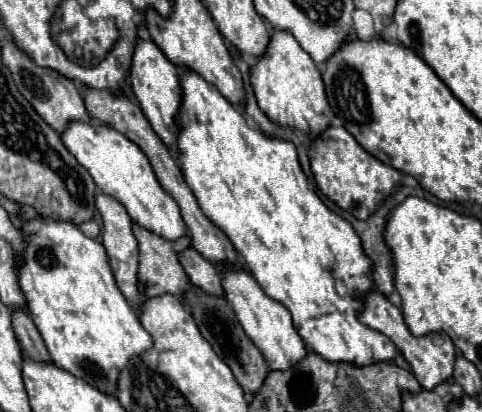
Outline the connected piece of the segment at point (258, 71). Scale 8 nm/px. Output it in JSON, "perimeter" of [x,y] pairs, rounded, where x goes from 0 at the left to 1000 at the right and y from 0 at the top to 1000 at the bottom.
{"perimeter":[[[571,75],[562,85],[554,129],[521,167],[521,206],[537,260],[571,303],[608,308],[641,333],[662,333],[687,308],[691,269],[674,231],[666,177],[649,143],[612,100],[612,90],[604,90],[604,80]]]}

